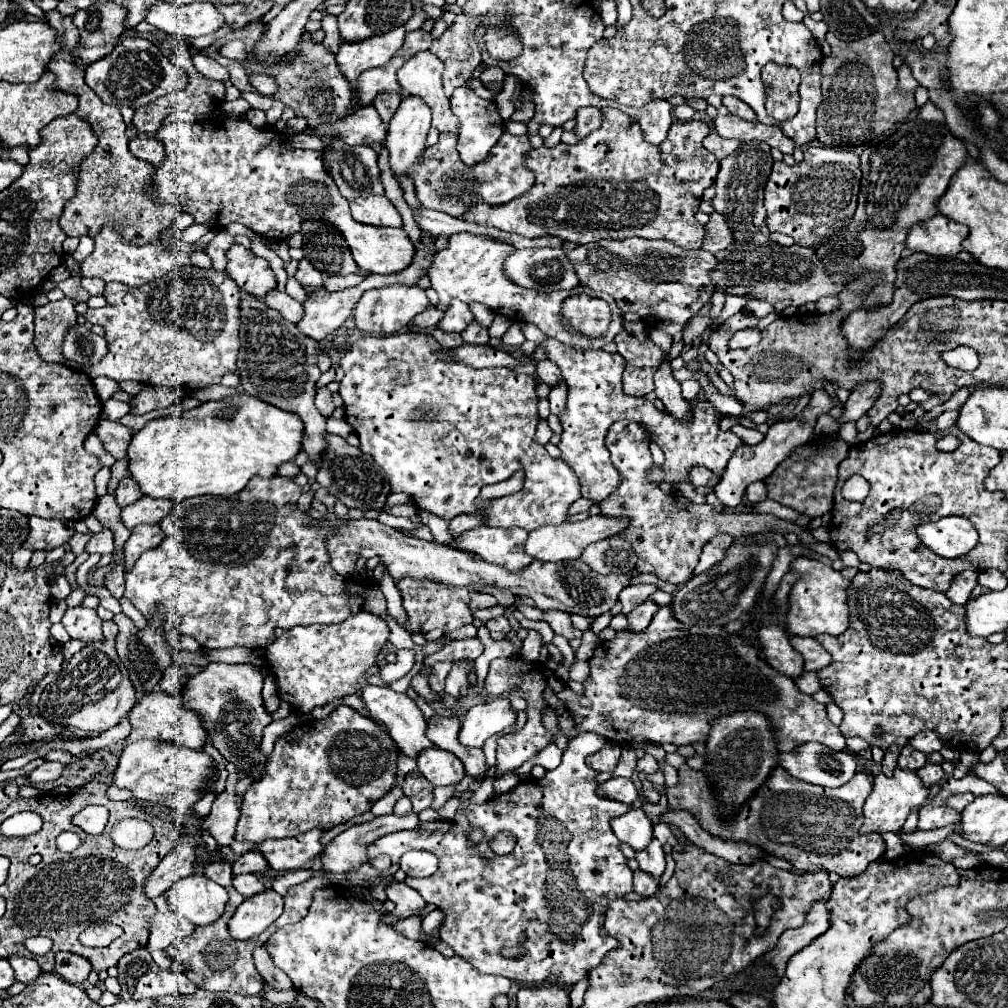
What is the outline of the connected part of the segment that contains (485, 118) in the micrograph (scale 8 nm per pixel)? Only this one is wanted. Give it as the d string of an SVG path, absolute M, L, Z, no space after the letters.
M458 87L450 97L450 109L458 117L458 123L460 123L460 135L458 135L460 141L457 145L460 158L470 167L480 163L490 153L490 149L496 145L496 141L500 139L500 135L504 131L504 121L498 115L496 105L492 101L486 101L486 99L478 97L468 87Z

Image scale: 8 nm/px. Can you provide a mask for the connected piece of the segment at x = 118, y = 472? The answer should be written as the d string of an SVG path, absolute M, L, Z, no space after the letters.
M120 459L120 461L116 461L116 463L112 465L112 479L110 479L110 483L108 483L108 493L114 493L116 483L118 483L124 475L128 475L128 461L126 461L126 459Z

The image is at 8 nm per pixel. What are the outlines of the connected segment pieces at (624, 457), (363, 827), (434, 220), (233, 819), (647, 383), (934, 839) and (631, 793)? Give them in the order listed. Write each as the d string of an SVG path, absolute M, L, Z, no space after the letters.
M618 421L612 423L606 433L606 447L612 455L612 463L618 469L620 485L618 489L606 497L598 507L604 517L624 517L628 519L628 527L618 533L618 537L626 539L634 553L638 555L638 571L640 573L652 573L662 581L668 583L686 583L692 577L694 567L698 565L698 557L702 547L712 539L714 535L728 533L734 539L740 539L744 535L756 535L756 533L796 533L802 543L818 543L814 535L806 529L802 529L796 523L784 521L774 515L762 515L762 513L730 513L730 511L714 511L712 505L696 505L686 497L678 497L672 493L664 493L658 483L648 481L648 473L654 465L652 453L648 449L650 437L648 433L634 421Z
M410 811L408 815L404 817L398 817L394 813L390 815L380 815L380 817L374 817L374 821L368 821L368 823L360 823L360 825L352 825L348 827L346 831L342 831L340 835L336 835L324 849L324 855L322 855L322 869L326 873L338 873L338 875L346 875L354 869L358 869L360 865L366 863L368 859L368 847L380 839L382 835L386 833L394 833L394 831L402 831L402 829L414 829L418 825L418 815L414 811Z
M420 209L420 215L414 215L414 219L418 221L420 229L428 231L430 235L454 235L454 233L474 233L474 235L484 235L484 237L490 237L490 239L496 239L496 241L504 241L504 243L510 243L512 247L516 249L522 249L522 247L562 247L562 239L558 237L534 237L534 239L528 239L528 237L522 237L522 235L514 235L514 233L506 233L506 231L498 231L496 227L486 227L486 225L478 225L478 223L470 223L470 221L464 221L464 219L456 219L456 217L450 217L450 215L444 215L440 211L432 211L432 209Z
M226 759L226 771L228 771L226 789L220 795L216 795L210 815L202 819L202 827L216 839L220 847L230 845L234 841L236 823L240 819L240 799L236 795L236 783L242 781L240 777L242 771L230 759Z
M620 331L616 335L618 353L626 359L626 371L622 377L624 393L644 397L654 391L654 373L660 367L664 353L650 341L646 333Z
M954 823L954 825L948 825L948 827L942 827L942 829L934 829L934 831L914 831L912 835L906 835L906 833L900 833L902 841L914 849L924 849L932 843L940 843L944 841L948 835L962 835L962 829L960 829L960 823Z
M612 777L612 779L608 779L606 783L600 785L598 793L606 795L608 799L622 801L626 805L632 805L638 799L636 785L630 779L624 779L624 777Z

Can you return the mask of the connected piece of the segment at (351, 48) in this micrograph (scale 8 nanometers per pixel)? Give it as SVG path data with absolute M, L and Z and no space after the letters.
M398 27L396 31L374 35L366 41L342 43L340 51L336 53L336 61L338 61L338 67L342 69L342 75L346 75L346 81L350 83L350 87L356 85L358 75L362 71L386 65L402 47L404 35L406 35L406 29Z

